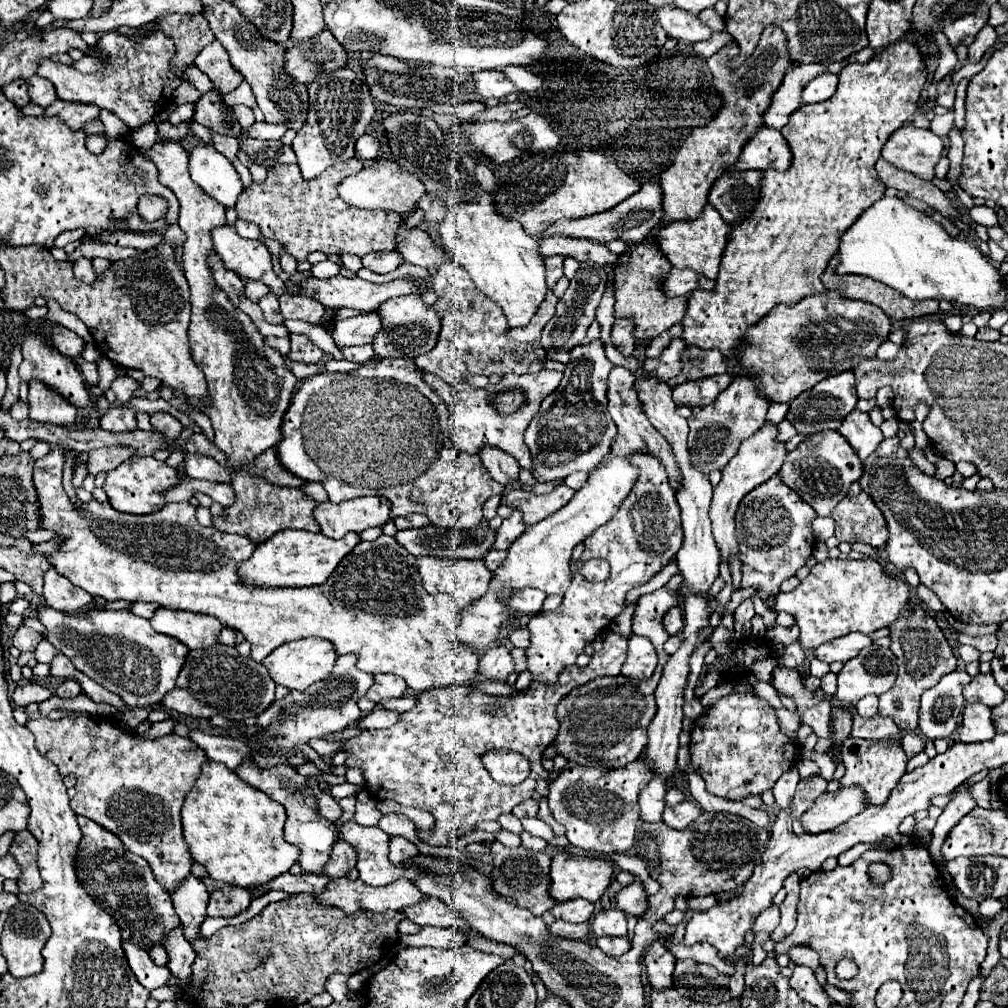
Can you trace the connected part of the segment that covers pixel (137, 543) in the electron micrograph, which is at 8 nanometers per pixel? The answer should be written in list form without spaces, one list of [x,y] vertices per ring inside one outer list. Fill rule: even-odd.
[[[52,448],[44,458],[36,460],[34,484],[38,498],[42,502],[42,528],[58,532],[64,544],[50,554],[50,564],[72,584],[80,586],[92,596],[102,596],[104,600],[126,600],[126,602],[154,602],[160,608],[190,610],[198,614],[216,616],[224,626],[230,626],[244,634],[252,644],[252,658],[262,662],[274,648],[300,640],[300,638],[324,638],[330,640],[338,654],[356,654],[358,668],[368,674],[390,672],[406,680],[414,692],[424,692],[440,686],[460,686],[472,684],[478,672],[478,654],[474,648],[462,648],[454,640],[454,630],[462,618],[462,608],[454,604],[452,596],[428,594],[422,586],[416,558],[406,552],[396,538],[382,534],[372,542],[360,542],[342,564],[332,572],[330,580],[320,586],[306,588],[260,588],[248,586],[238,576],[238,564],[248,560],[256,542],[242,534],[228,534],[216,526],[200,526],[196,520],[196,508],[190,502],[166,504],[158,512],[150,514],[126,514],[114,510],[108,502],[82,504],[78,510],[72,506],[70,498],[62,488],[62,466],[64,454]]]

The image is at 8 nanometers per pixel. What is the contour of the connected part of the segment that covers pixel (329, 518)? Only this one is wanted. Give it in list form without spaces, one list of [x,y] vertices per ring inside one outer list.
[[[366,496],[366,498],[352,498],[340,504],[334,502],[320,502],[314,508],[314,518],[320,522],[322,534],[328,538],[342,538],[346,532],[362,532],[370,526],[384,526],[390,520],[390,502],[382,496]]]

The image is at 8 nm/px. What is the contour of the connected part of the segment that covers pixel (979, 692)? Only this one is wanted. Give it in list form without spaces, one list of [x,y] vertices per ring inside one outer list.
[[[980,672],[970,680],[970,684],[966,684],[964,698],[966,702],[982,702],[994,708],[1004,700],[1004,690],[996,684],[992,672],[986,672],[986,674]]]

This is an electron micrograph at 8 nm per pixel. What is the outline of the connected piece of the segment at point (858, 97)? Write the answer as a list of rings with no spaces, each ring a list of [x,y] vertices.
[[[900,40],[878,52],[866,64],[848,64],[838,74],[838,90],[832,98],[800,106],[790,114],[790,122],[780,130],[792,148],[794,160],[786,172],[764,172],[762,200],[752,218],[734,226],[720,264],[716,288],[712,292],[692,292],[688,296],[688,310],[682,320],[682,338],[700,350],[720,350],[726,358],[740,358],[742,340],[748,328],[760,322],[778,304],[798,304],[802,298],[826,292],[820,274],[826,262],[838,250],[842,234],[858,220],[858,216],[884,196],[886,186],[878,180],[874,170],[880,150],[888,136],[908,122],[916,110],[922,86],[926,82],[926,68],[914,42]]]

